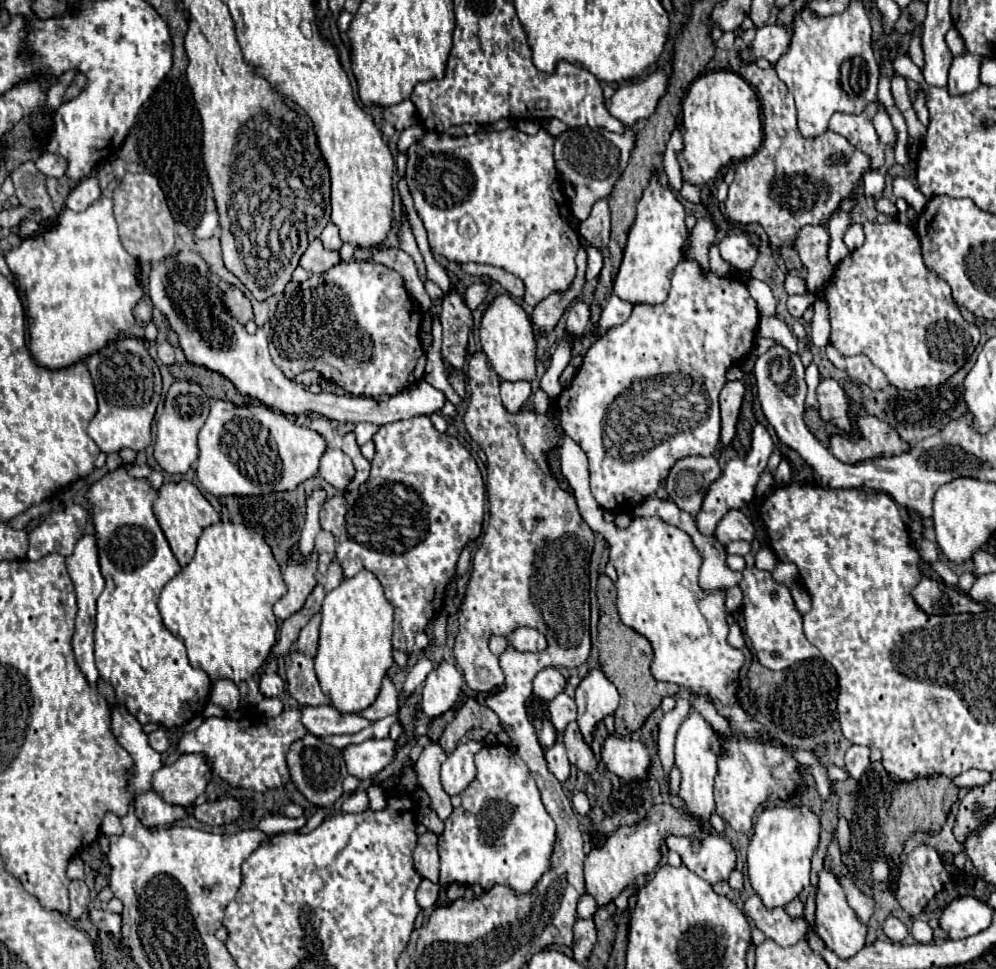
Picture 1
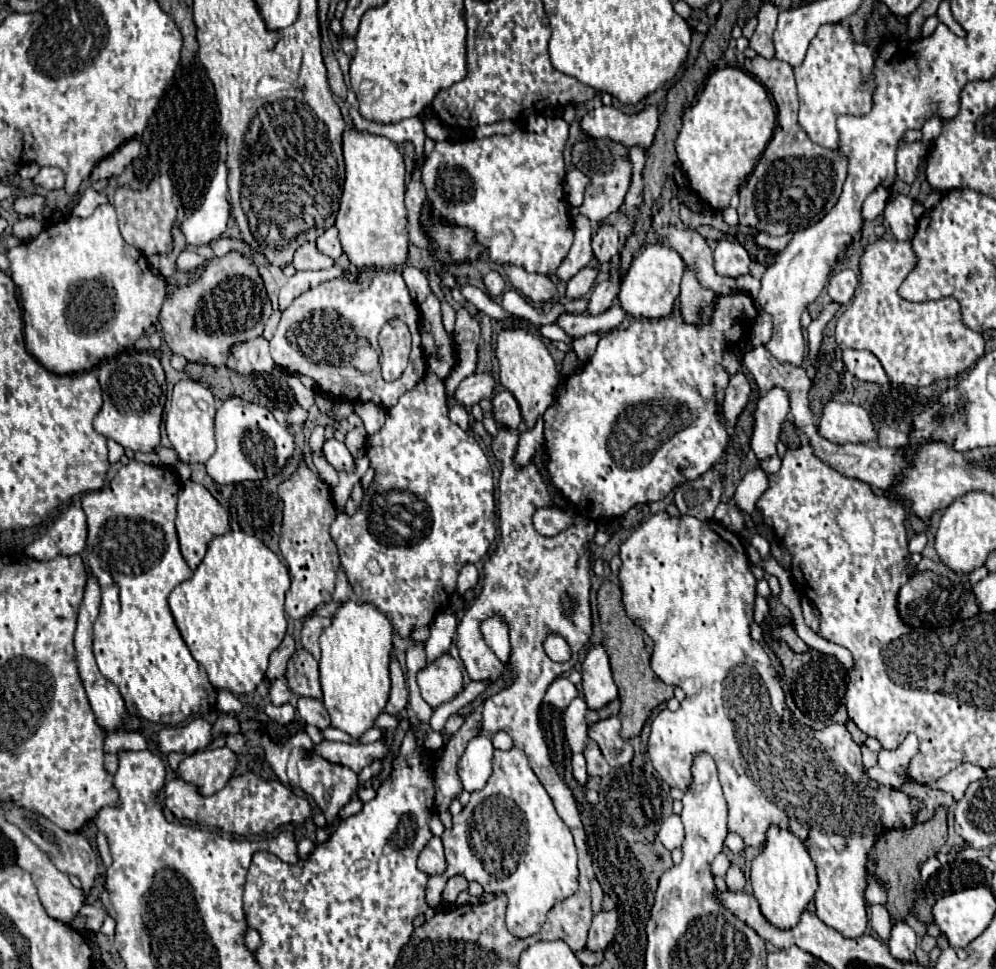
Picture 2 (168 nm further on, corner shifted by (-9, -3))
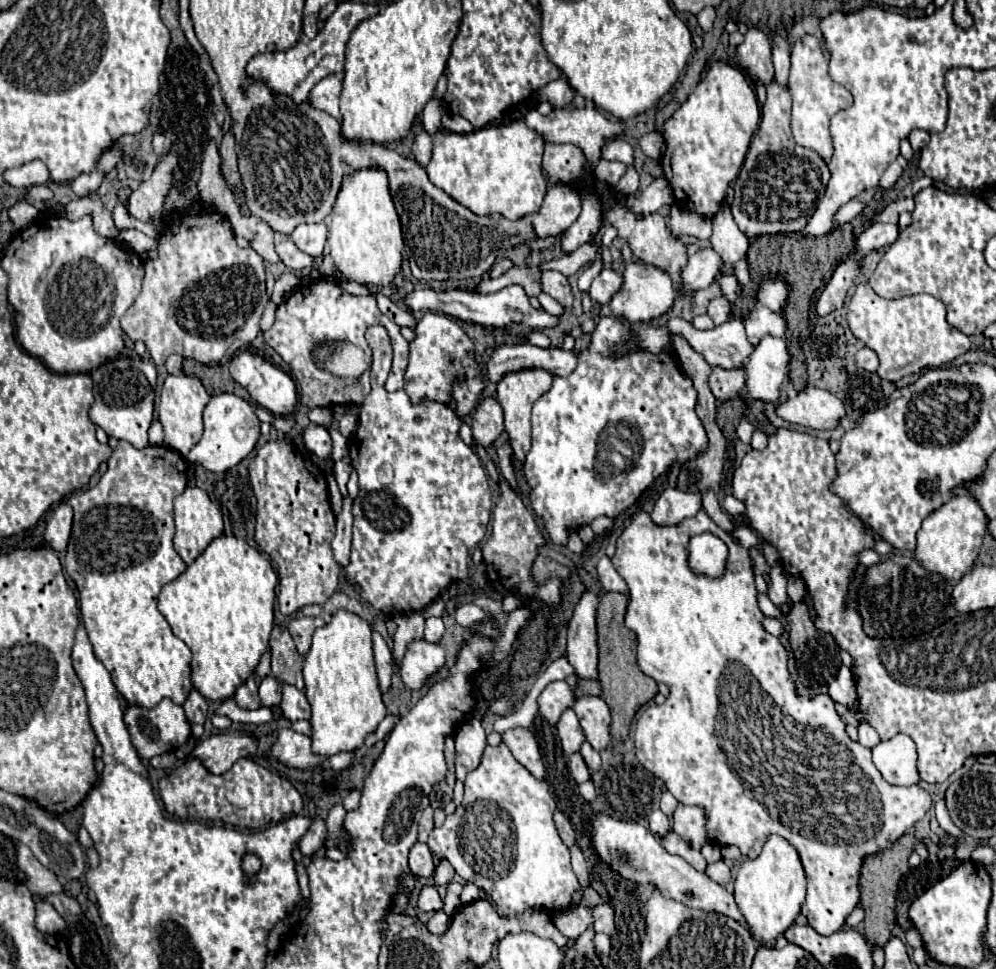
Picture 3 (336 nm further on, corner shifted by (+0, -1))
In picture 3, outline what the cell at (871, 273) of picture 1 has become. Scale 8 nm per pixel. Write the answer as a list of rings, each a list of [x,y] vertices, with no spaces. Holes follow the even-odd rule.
[[[861,282],[851,298],[847,322],[851,332],[869,348],[873,348],[881,360],[881,366],[877,370],[877,376],[887,382],[897,382],[899,378],[907,374],[919,374],[925,368],[937,368],[945,362],[955,360],[957,356],[969,352],[971,342],[969,336],[959,332],[957,328],[951,328],[945,320],[945,304],[933,296],[909,296],[901,300],[885,300],[873,292],[873,288],[867,282]]]

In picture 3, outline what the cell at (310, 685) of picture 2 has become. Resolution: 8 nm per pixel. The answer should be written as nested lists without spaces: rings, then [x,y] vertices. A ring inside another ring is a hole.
[[[275,626],[271,632],[271,674],[283,684],[293,684],[303,690],[301,668],[303,656],[297,652],[289,630],[285,626]]]

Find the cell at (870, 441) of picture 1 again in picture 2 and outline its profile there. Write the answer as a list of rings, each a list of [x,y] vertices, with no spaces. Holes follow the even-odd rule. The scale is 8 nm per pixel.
[[[830,400],[824,406],[818,432],[834,444],[868,444],[878,440],[878,432],[870,420],[870,414],[862,406],[844,404],[840,400]]]

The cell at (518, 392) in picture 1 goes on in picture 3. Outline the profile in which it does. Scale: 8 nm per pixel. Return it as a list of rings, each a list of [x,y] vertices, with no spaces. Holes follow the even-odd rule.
[[[485,398],[473,414],[473,436],[479,446],[489,448],[503,432],[503,410],[495,398]]]

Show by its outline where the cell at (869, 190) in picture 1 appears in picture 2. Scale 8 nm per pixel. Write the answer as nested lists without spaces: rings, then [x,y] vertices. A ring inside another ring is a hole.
[[[878,186],[878,188],[864,200],[864,206],[862,206],[862,216],[864,216],[864,220],[874,220],[874,218],[878,218],[878,216],[884,212],[884,206],[886,206],[888,198],[890,198],[888,188]]]

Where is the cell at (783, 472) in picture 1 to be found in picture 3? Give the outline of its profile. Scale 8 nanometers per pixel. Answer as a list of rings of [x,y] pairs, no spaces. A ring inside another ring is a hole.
[[[743,418],[743,420],[739,422],[739,426],[737,426],[737,436],[739,436],[739,440],[745,442],[745,444],[749,444],[753,432],[755,432],[755,428],[753,428],[753,426]]]

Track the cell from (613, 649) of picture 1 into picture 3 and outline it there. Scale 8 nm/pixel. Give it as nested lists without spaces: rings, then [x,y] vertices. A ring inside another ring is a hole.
[[[603,592],[597,606],[597,634],[599,634],[599,682],[603,688],[603,698],[611,708],[611,736],[625,740],[629,736],[629,726],[635,712],[647,704],[657,694],[657,684],[653,678],[645,676],[637,666],[637,638],[623,624],[627,610],[627,596],[619,592]]]

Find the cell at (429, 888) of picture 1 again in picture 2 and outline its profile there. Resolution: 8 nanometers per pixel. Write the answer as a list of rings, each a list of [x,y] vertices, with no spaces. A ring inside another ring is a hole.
[[[510,748],[506,752],[502,750],[494,752],[494,770],[484,790],[474,792],[470,802],[464,806],[464,810],[458,816],[454,816],[454,824],[452,828],[444,830],[442,842],[444,842],[448,868],[444,874],[428,878],[426,902],[430,908],[438,908],[448,878],[464,876],[468,878],[468,882],[476,880],[484,888],[484,892],[490,894],[504,892],[508,896],[506,926],[514,936],[526,938],[542,928],[546,914],[554,904],[562,902],[564,898],[572,896],[578,890],[578,856],[572,834],[558,816],[558,812],[554,810],[548,792],[542,788],[540,780],[532,772],[526,754],[518,748]]]

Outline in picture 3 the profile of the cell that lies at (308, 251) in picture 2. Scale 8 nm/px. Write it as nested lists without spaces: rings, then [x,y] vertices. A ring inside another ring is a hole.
[[[283,238],[277,244],[277,254],[289,270],[305,272],[313,266],[313,258],[309,258],[309,254],[301,254],[301,250],[297,250],[297,246],[293,246],[293,242],[289,242],[289,238]]]

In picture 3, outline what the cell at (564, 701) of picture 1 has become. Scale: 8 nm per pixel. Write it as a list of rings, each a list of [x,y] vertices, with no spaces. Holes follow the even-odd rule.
[[[571,708],[565,710],[561,720],[557,722],[557,734],[561,738],[563,752],[569,754],[569,756],[579,752],[581,744],[585,742],[585,734],[583,734],[583,728],[579,724],[579,718],[577,718],[577,714]]]

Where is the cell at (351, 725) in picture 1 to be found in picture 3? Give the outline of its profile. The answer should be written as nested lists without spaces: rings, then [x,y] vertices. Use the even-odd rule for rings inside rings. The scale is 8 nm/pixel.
[[[283,684],[283,700],[281,700],[281,712],[283,718],[289,722],[295,720],[309,720],[311,718],[311,706],[301,690],[297,690],[291,684]]]

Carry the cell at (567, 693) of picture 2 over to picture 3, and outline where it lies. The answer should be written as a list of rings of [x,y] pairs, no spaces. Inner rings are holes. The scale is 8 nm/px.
[[[551,682],[545,686],[545,690],[539,694],[539,714],[545,718],[551,726],[555,726],[563,714],[565,708],[571,708],[575,702],[573,690],[567,682]]]

